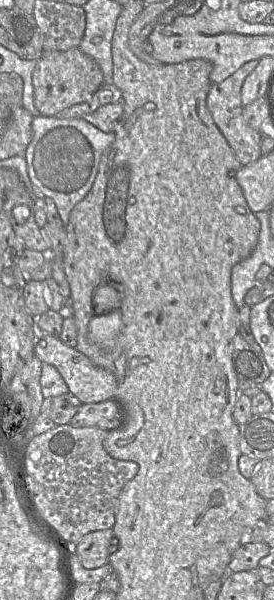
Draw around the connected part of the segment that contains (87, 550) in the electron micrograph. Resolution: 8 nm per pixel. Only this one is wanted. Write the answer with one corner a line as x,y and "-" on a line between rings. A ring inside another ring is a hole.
113,529
92,531
82,536
76,545
76,554
86,569
97,569
110,561
109,546
118,545

